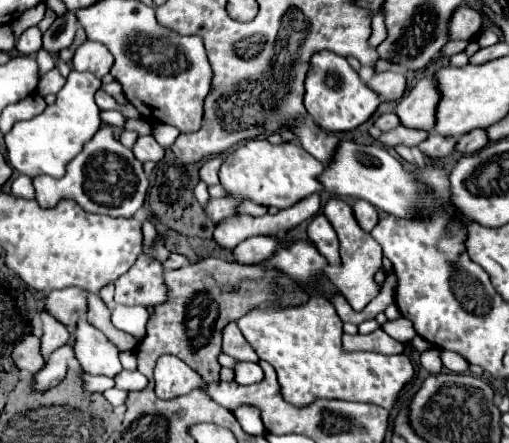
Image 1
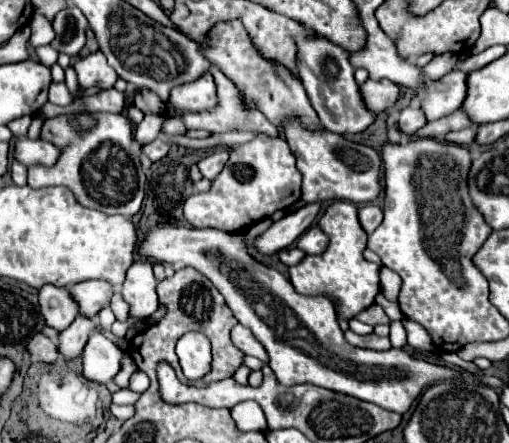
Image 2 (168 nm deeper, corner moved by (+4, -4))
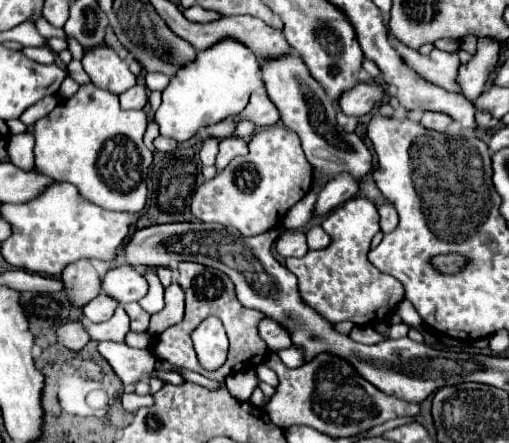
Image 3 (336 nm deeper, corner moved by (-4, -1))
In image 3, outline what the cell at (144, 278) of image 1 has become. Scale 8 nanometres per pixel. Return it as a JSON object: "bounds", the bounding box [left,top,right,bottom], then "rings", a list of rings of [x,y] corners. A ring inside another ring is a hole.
{"bounds":[124,303,150,333],"rings":[[[128,303],[124,309],[126,309],[128,317],[130,317],[132,331],[134,333],[146,333],[148,325],[150,325],[150,315],[138,303]]]}

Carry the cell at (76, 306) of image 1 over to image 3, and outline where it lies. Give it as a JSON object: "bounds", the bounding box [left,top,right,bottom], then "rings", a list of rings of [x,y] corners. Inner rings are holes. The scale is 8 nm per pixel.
{"bounds":[102,267,148,305],"rings":[[[114,267],[102,277],[104,291],[120,305],[140,301],[148,293],[148,281],[134,267]]]}

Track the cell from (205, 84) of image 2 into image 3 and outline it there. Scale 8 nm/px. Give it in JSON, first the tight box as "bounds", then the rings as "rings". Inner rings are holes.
{"bounds":[156,39,264,141],"rings":[[[222,39],[214,43],[214,47],[198,51],[196,59],[192,63],[186,63],[182,69],[178,69],[178,75],[174,75],[168,83],[168,87],[162,91],[162,105],[156,111],[156,121],[160,125],[160,133],[166,137],[172,137],[176,141],[188,141],[198,133],[200,127],[208,127],[214,123],[224,121],[226,117],[234,117],[240,111],[244,111],[246,103],[250,101],[250,95],[254,91],[264,89],[260,65],[256,55],[236,39]]]}

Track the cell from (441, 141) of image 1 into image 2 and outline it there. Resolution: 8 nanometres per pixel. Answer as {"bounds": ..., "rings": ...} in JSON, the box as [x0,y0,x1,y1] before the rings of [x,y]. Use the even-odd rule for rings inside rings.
{"bounds":[444,128,476,146],"rings":[[[462,128],[462,130],[446,134],[444,140],[446,142],[456,142],[458,146],[470,146],[474,142],[474,136],[476,136],[476,128]]]}

